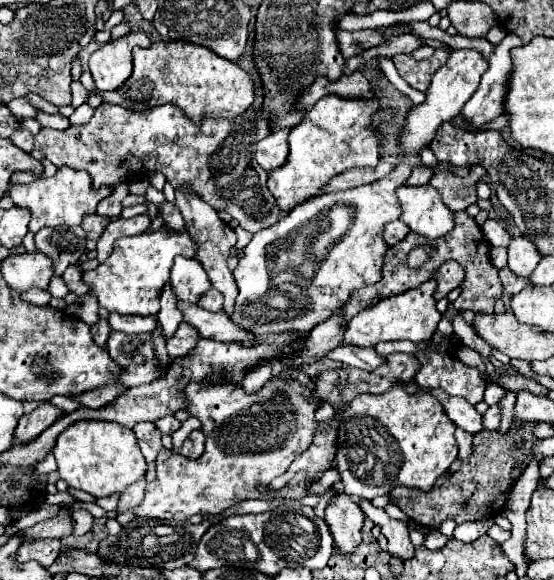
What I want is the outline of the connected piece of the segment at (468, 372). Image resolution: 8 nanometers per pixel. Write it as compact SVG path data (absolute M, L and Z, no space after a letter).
M441 334L431 338L431 348L417 352L415 356L421 362L421 370L415 374L415 382L421 388L441 388L451 396L461 396L471 404L483 400L483 390L487 382L475 368L461 364L451 354L439 354L435 346L443 340Z

